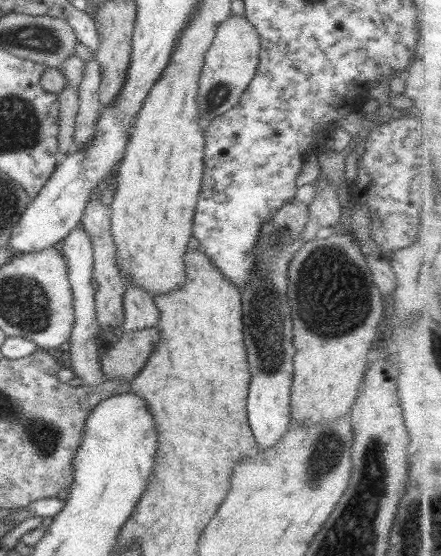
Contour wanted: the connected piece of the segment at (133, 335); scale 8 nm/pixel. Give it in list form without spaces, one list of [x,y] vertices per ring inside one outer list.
[[[156,327],[120,332],[118,340],[101,353],[101,369],[107,380],[132,382],[143,369],[160,335]]]

